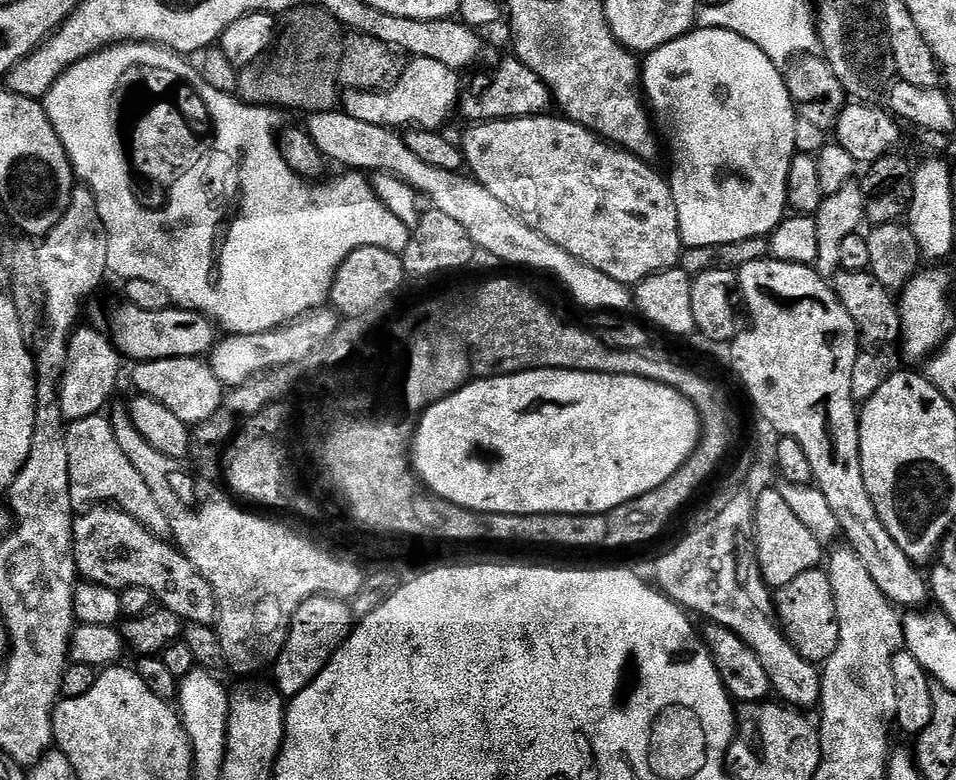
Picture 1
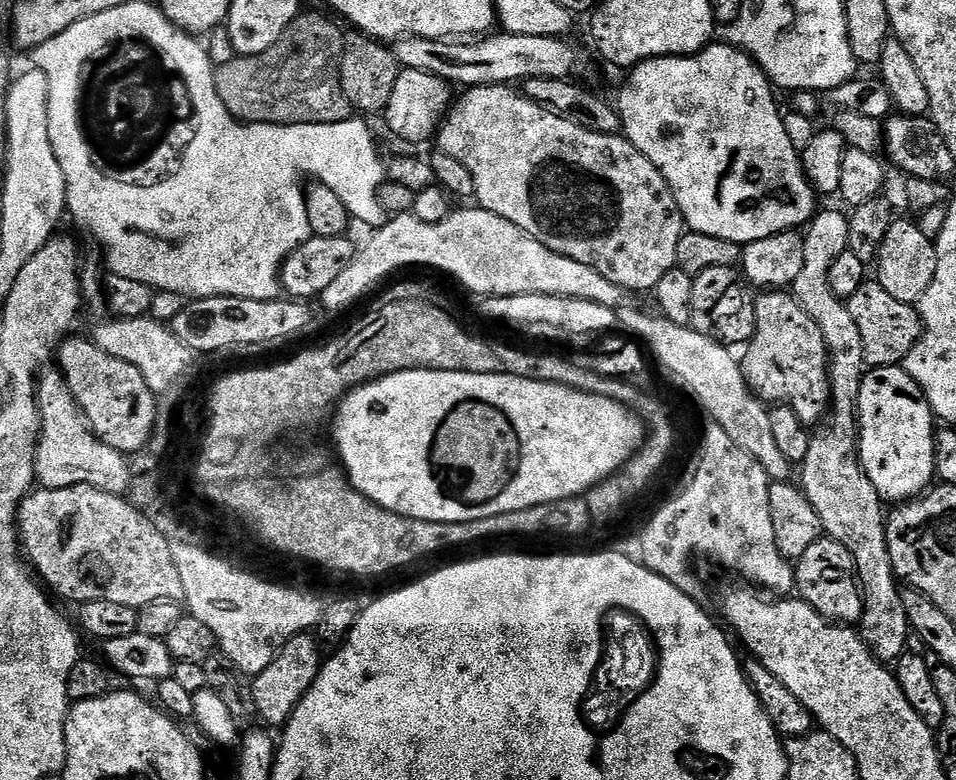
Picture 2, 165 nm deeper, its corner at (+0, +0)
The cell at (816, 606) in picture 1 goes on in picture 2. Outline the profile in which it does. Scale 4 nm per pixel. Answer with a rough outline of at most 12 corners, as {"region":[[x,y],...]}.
{"region":[[821,538],[795,561],[796,592],[830,621],[864,613],[854,554]]}

